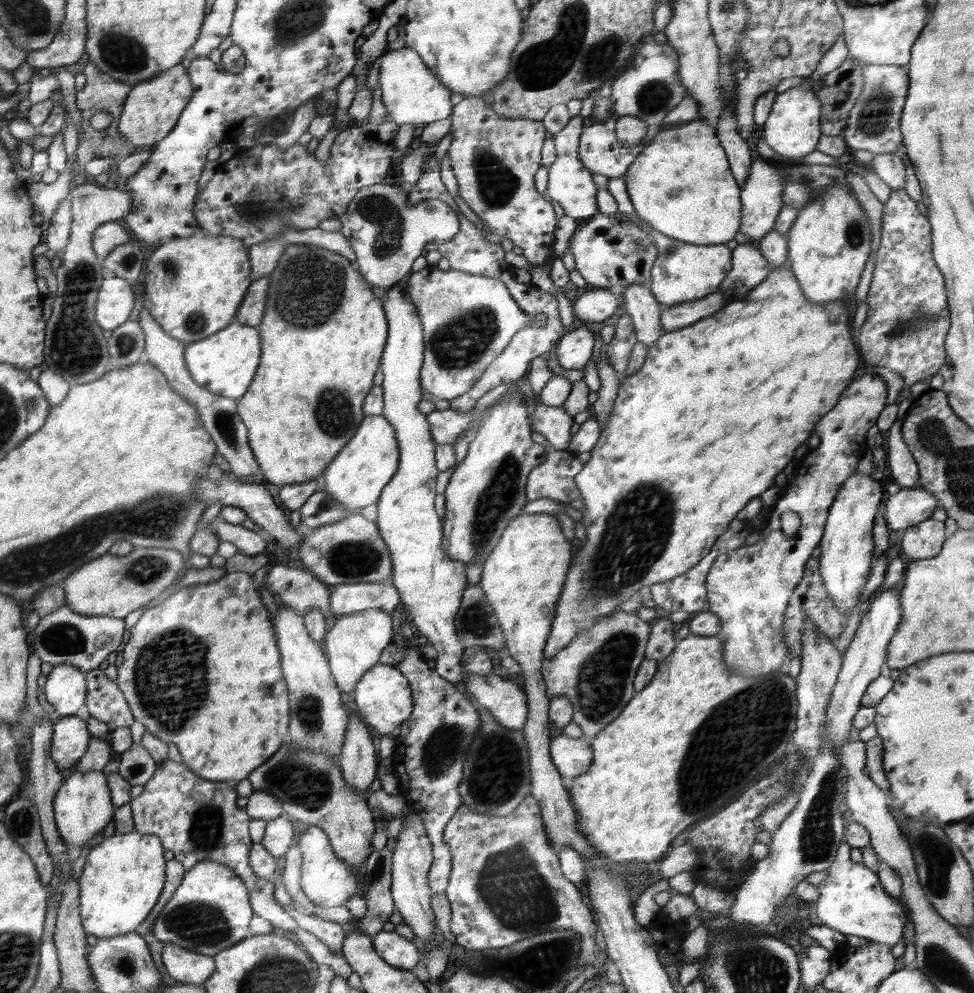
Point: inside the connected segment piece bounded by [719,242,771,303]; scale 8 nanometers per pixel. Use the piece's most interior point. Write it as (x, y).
(750, 269)

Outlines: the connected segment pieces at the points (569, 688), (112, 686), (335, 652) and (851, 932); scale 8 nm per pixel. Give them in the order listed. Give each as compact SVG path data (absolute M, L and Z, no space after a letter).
M621 611L615 616L601 619L592 629L580 632L572 643L563 648L554 657L544 657L542 672L544 684L548 684L548 696L566 697L573 706L572 720L583 730L583 738L592 743L594 738L608 726L616 716L624 710L637 693L634 690L633 680L639 666L646 658L647 640L651 636L653 624L638 618L636 614Z
M99 667L88 673L87 679L89 697L86 713L107 722L113 733L120 728L130 728L137 718L120 684L108 678Z
M377 609L339 616L325 636L324 648L331 663L336 684L351 699L356 683L379 662L383 650L393 642L391 617Z
M840 844L840 853L835 862L827 868L826 879L818 885L818 898L811 905L813 917L822 926L837 932L837 935L860 936L870 941L884 943L893 947L904 936L904 907L896 898L884 892L879 876L873 870L850 859L851 845Z

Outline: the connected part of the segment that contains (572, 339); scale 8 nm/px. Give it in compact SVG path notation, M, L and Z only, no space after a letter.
M585 324L565 333L554 348L554 356L558 366L564 370L584 368L592 360L592 356L596 356L593 327Z

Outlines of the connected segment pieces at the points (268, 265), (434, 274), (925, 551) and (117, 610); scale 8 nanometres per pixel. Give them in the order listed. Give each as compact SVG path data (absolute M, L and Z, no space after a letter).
M281 239L266 240L248 248L248 256L251 257L251 277L259 280L269 276L278 265L278 259L282 257L285 248Z
M428 264L424 269L413 272L408 280L406 289L408 296L412 298L412 304L419 310L420 320L423 322L423 340L426 342L426 353L423 359L420 380L425 392L433 394L436 400L452 400L474 387L480 380L480 376L487 370L488 365L496 356L500 355L528 322L536 322L538 326L544 326L546 315L528 315L516 303L503 279L473 275L461 270L441 270L437 266Z
M932 518L907 528L902 538L902 549L912 560L929 559L936 556L946 540L944 522Z
M138 548L128 556L113 556L108 553L92 560L92 564L80 568L64 582L68 592L68 606L87 616L112 616L126 618L132 612L148 606L152 597L166 592L178 574L186 568L184 556L178 550L168 548Z

